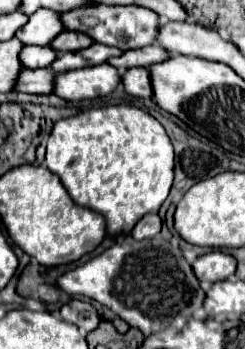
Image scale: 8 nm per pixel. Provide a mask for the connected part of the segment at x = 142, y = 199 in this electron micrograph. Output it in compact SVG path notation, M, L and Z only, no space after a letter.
M108 105L56 121L48 139L46 167L62 179L66 191L78 205L104 215L108 235L116 237L130 233L134 223L144 215L158 213L166 201L174 181L174 147L166 129L150 113L132 105Z

